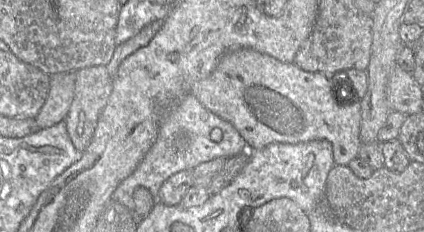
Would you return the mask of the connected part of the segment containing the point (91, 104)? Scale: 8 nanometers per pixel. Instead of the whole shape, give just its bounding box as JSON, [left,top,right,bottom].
[65,19,164,151]

